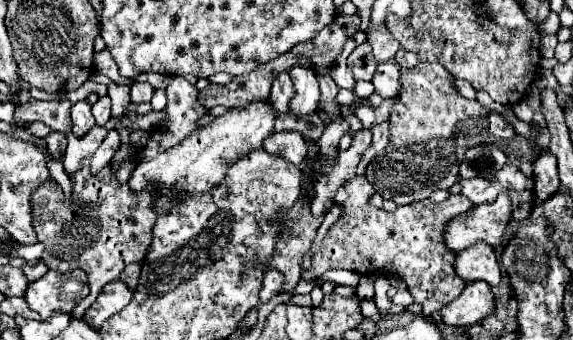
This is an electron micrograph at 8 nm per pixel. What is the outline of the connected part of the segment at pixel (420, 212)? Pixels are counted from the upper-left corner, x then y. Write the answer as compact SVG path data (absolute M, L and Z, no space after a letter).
M357 176L339 186L337 194L333 196L333 204L339 206L343 214L323 238L321 248L311 256L313 266L309 270L303 270L301 278L315 282L323 272L333 268L351 270L365 276L381 270L385 276L399 276L405 280L415 302L423 306L425 316L435 314L439 308L455 300L465 286L465 282L459 280L459 276L455 276L455 270L451 268L455 252L447 252L443 244L443 228L451 218L471 210L469 200L461 194L451 194L441 204L419 200L407 206L399 206L395 212L385 212L367 204L371 194L373 186L365 176Z

